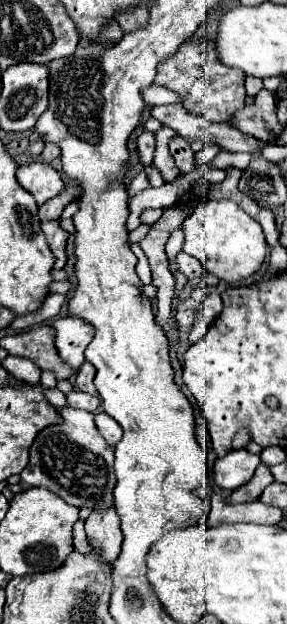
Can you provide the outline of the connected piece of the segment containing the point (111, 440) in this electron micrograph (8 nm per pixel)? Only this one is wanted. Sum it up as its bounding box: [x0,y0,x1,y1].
[95,411,121,445]

